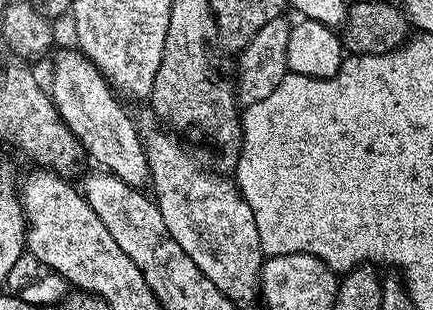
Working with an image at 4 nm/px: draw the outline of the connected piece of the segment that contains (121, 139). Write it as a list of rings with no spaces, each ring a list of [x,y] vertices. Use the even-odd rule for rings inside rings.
[[[74,52],[58,56],[53,66],[51,97],[67,128],[71,128],[79,140],[82,151],[88,157],[90,154],[100,169],[108,170],[128,186],[141,188],[150,181],[149,161],[145,155],[142,135],[137,135],[128,112],[121,107],[122,99],[84,54]]]

